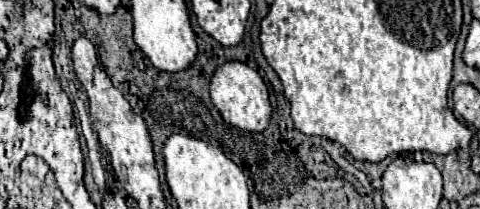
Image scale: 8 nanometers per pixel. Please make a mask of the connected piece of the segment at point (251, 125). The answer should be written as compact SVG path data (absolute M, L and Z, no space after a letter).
M226 61L214 71L214 77L210 79L210 99L214 107L220 111L222 119L230 123L232 127L244 129L244 131L264 131L270 121L270 101L268 101L268 89L252 67L240 61Z

